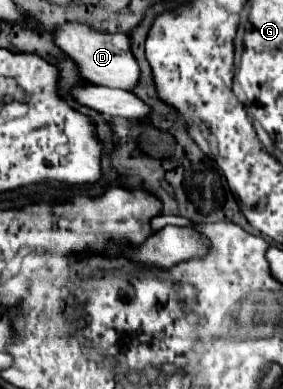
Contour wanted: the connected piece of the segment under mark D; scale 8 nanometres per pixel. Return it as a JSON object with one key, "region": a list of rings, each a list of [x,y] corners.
{"region":[[[66,22],[64,26],[58,26],[52,30],[52,42],[74,62],[74,66],[78,68],[78,74],[86,82],[108,86],[108,88],[134,90],[140,76],[140,68],[132,56],[126,34],[104,34],[80,22]]]}

